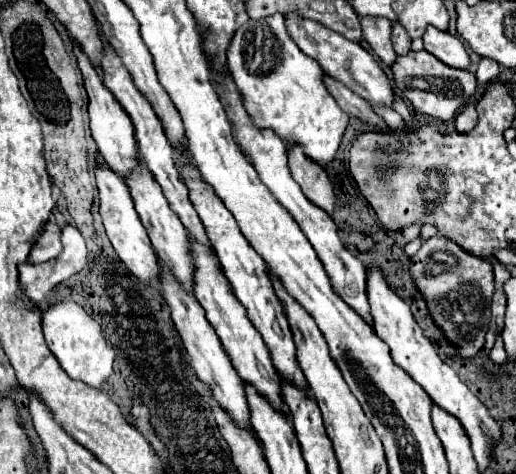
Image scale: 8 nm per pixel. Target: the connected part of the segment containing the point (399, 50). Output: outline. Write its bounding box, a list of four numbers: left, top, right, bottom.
[392,22,410,54]

